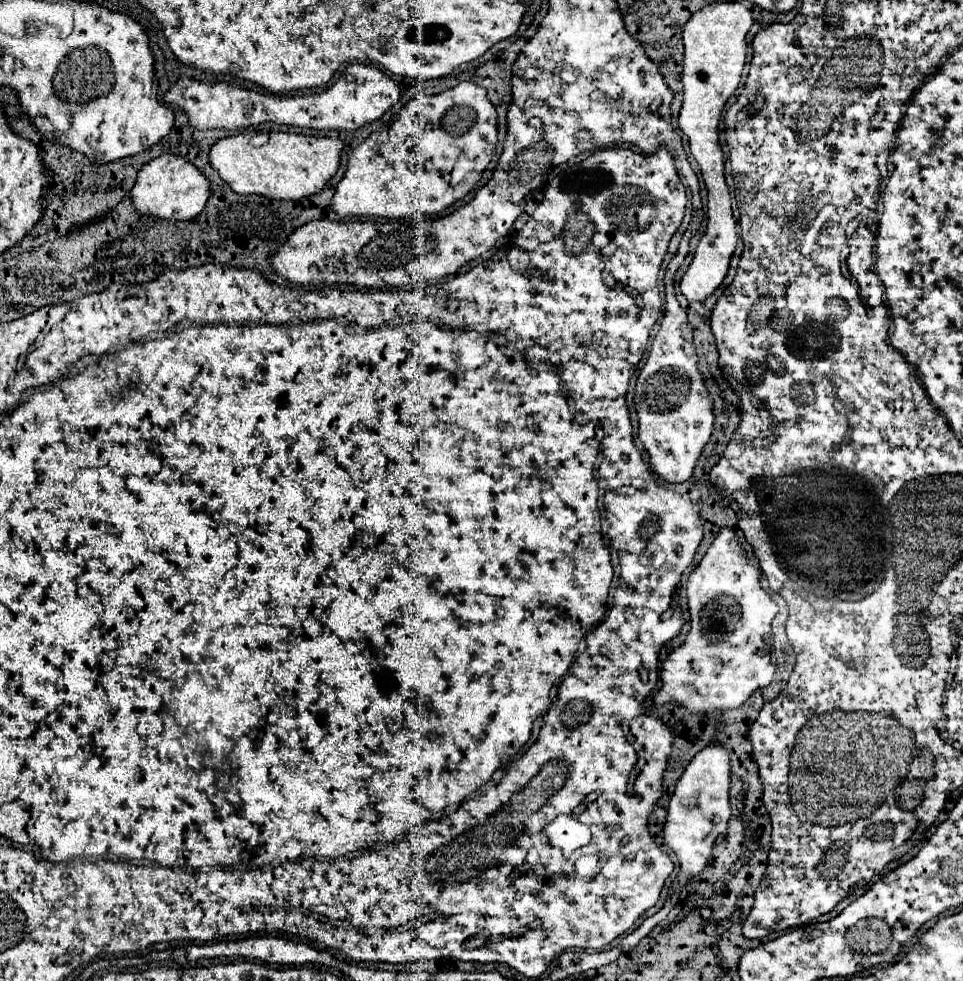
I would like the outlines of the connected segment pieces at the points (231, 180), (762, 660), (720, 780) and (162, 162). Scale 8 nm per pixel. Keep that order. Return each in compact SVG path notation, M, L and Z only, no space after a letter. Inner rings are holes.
M271 131L265 146L253 146L247 134L235 134L211 146L209 162L223 182L237 194L259 194L279 200L301 200L317 194L337 172L341 140Z
M723 528L699 566L691 572L687 582L691 630L683 646L667 656L661 672L661 690L653 698L653 708L673 704L685 708L693 714L723 712L739 708L755 690L765 688L773 680L773 640L771 640L771 620L777 614L777 604L761 588L761 570L751 546L739 536L737 530Z
M707 746L695 754L679 778L663 824L663 840L679 860L679 882L687 882L705 868L717 836L725 832L731 816L729 782L729 754L721 746Z
M163 154L139 170L129 196L135 210L141 214L161 220L193 220L205 208L209 198L209 180L189 160L175 154Z

